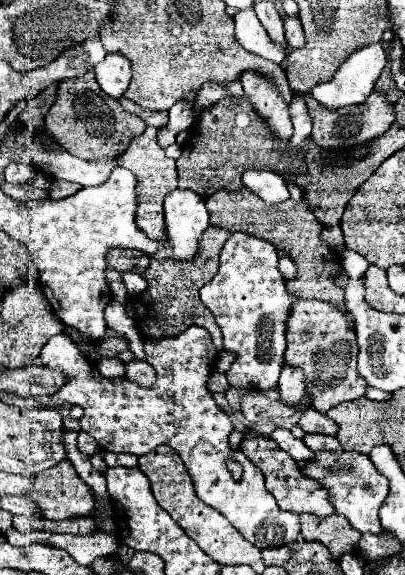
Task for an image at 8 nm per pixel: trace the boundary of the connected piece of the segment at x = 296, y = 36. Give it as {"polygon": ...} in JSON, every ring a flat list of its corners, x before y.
{"polygon":[[286,18,284,30,286,30,286,40,288,40,290,48,302,48,304,46,304,32,302,32,302,24,298,18]]}

